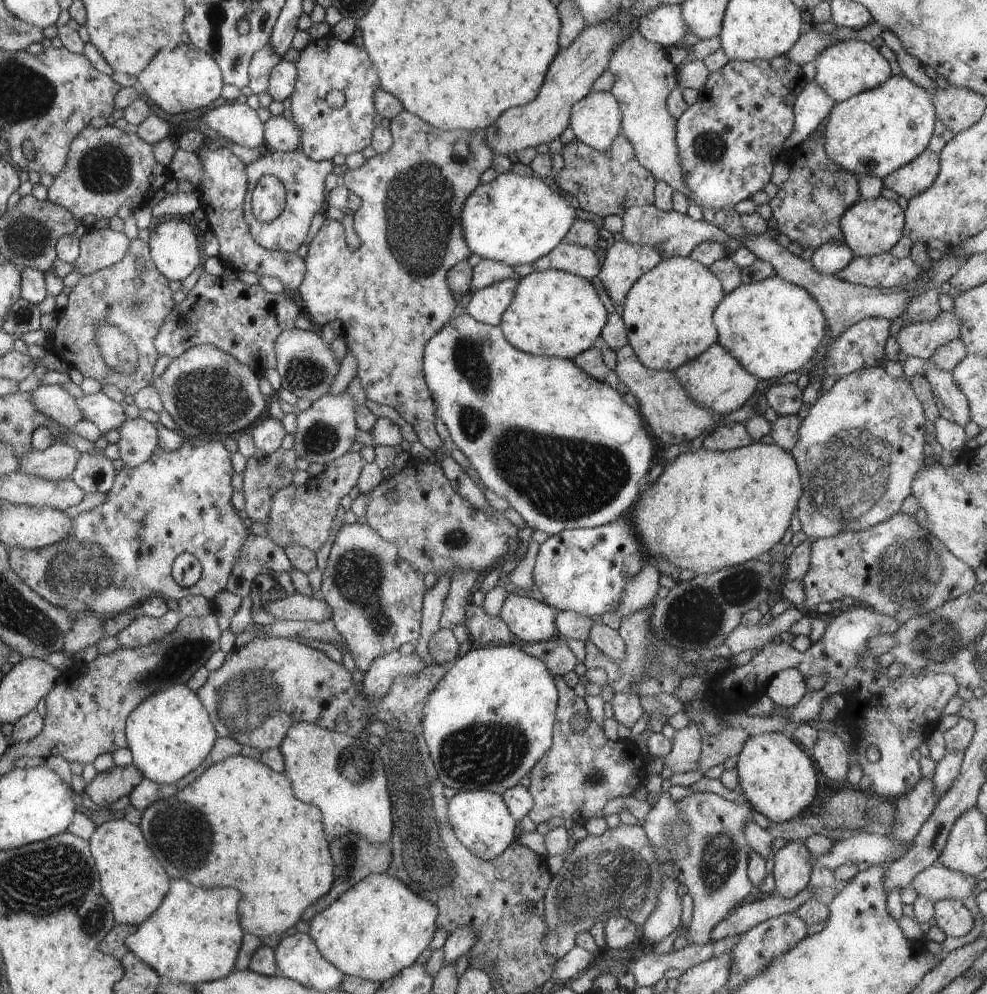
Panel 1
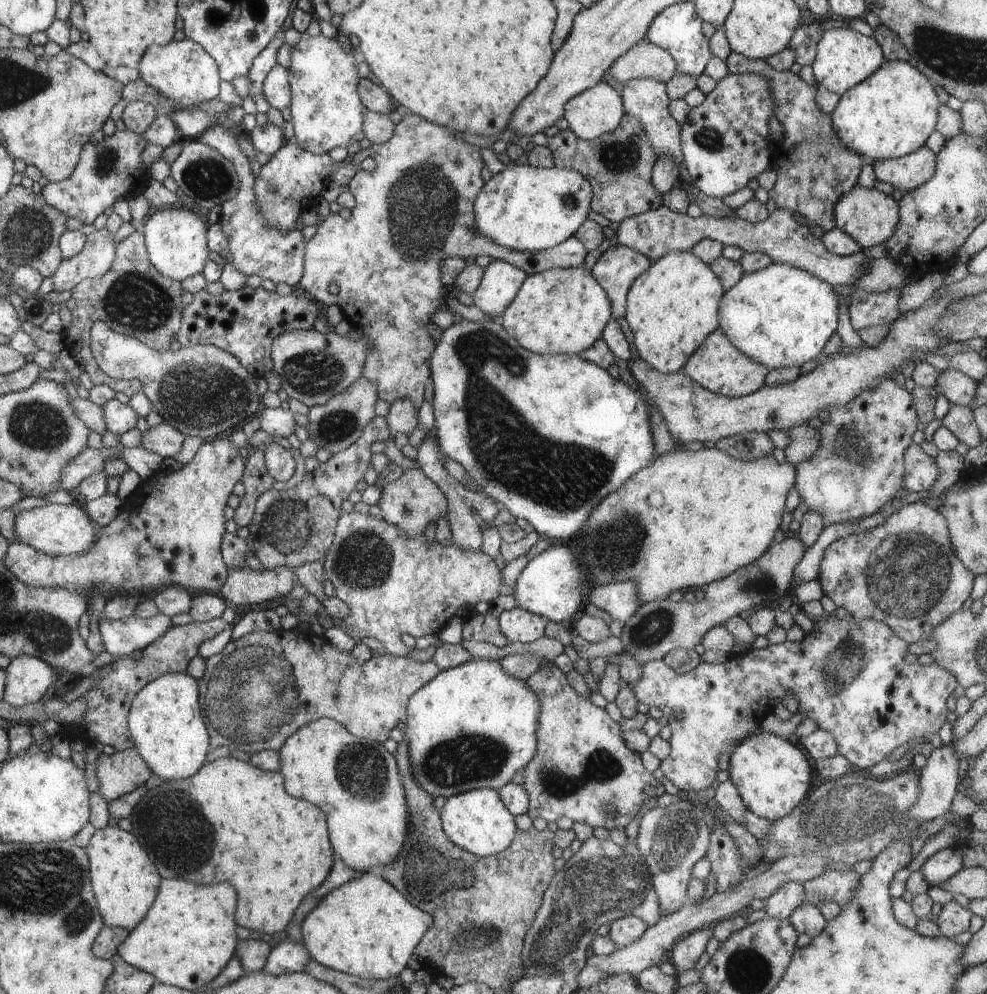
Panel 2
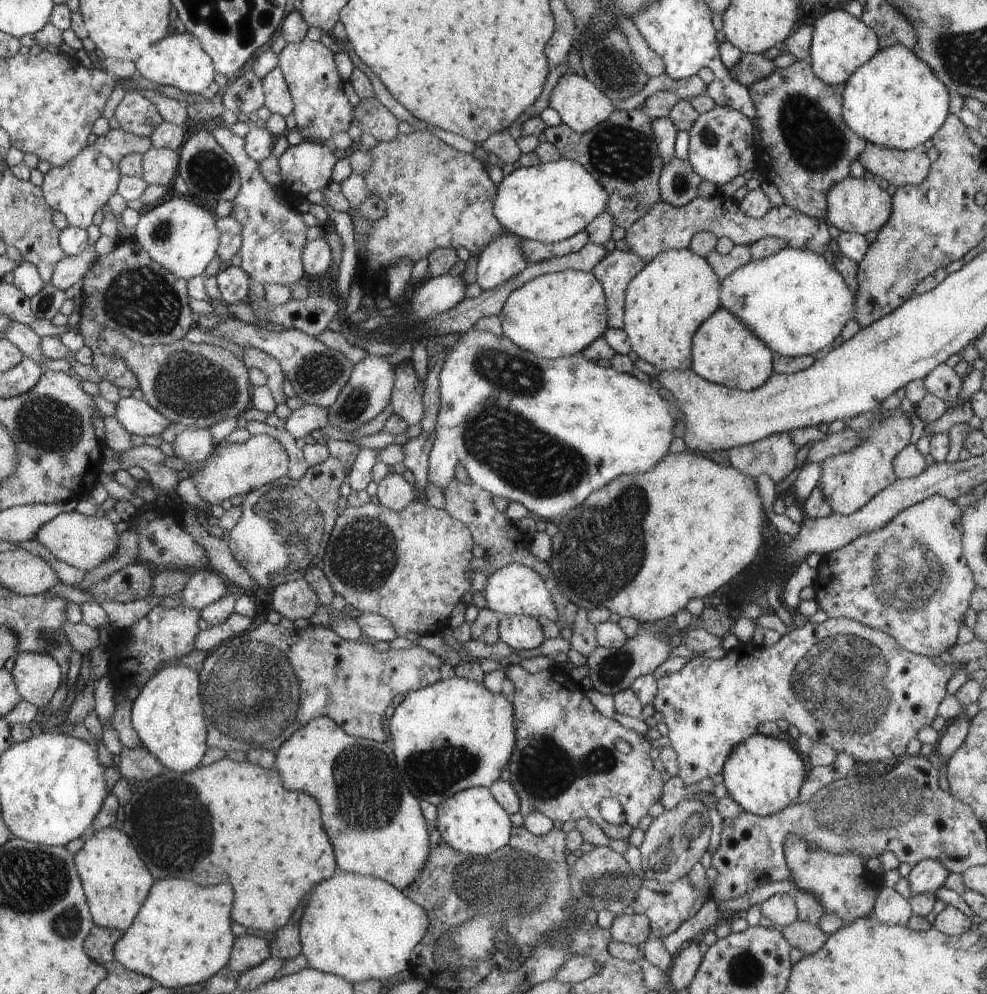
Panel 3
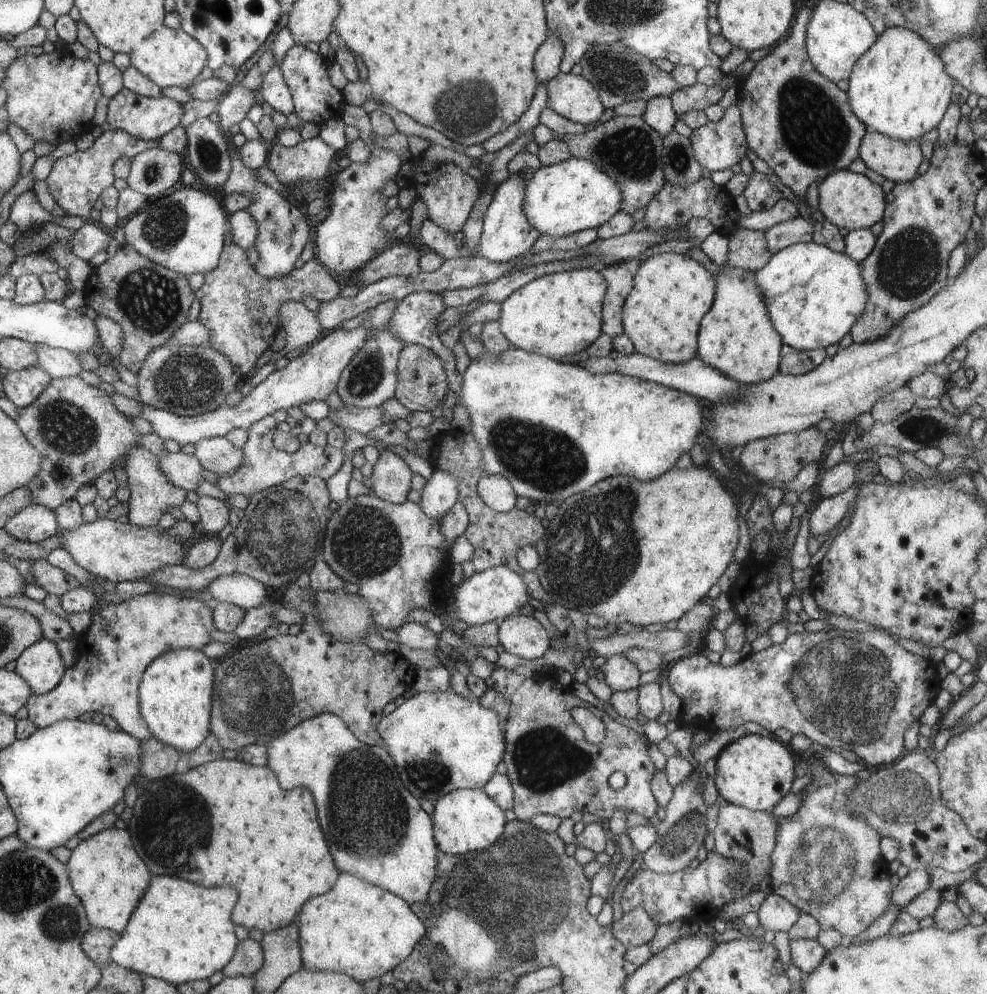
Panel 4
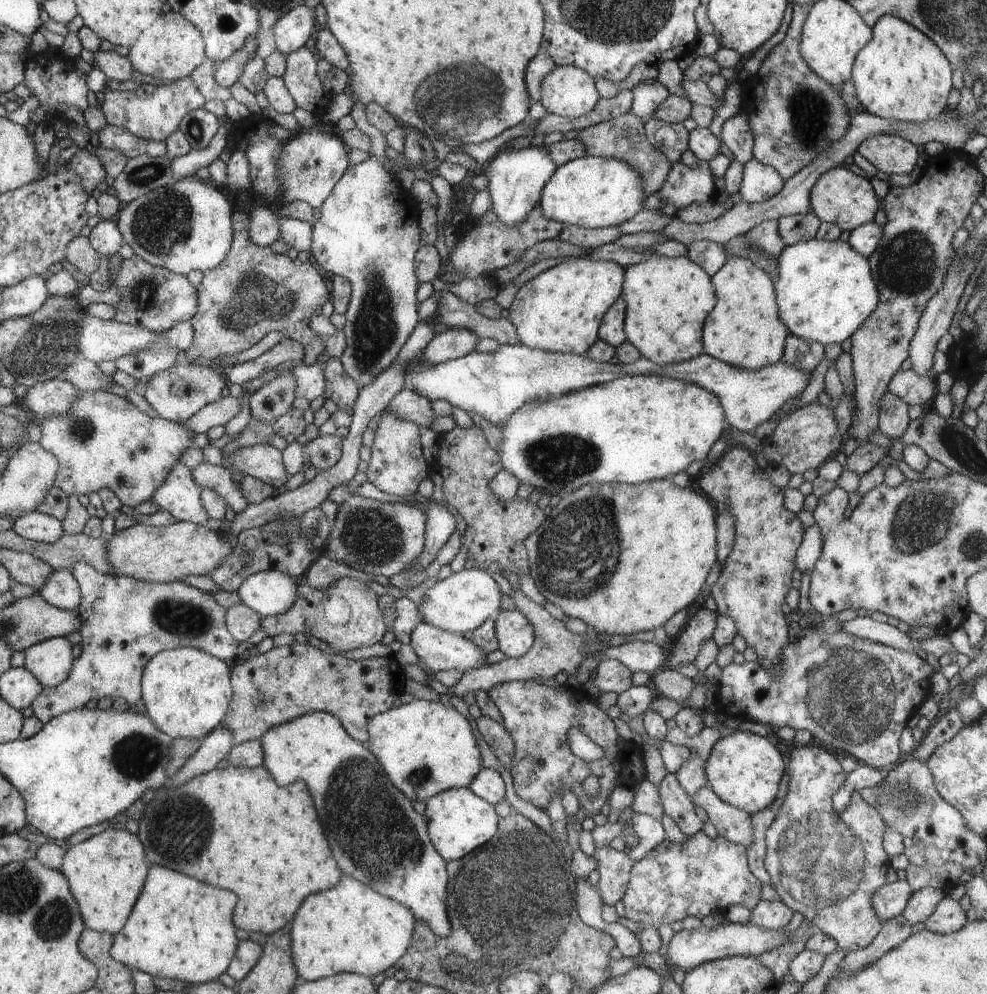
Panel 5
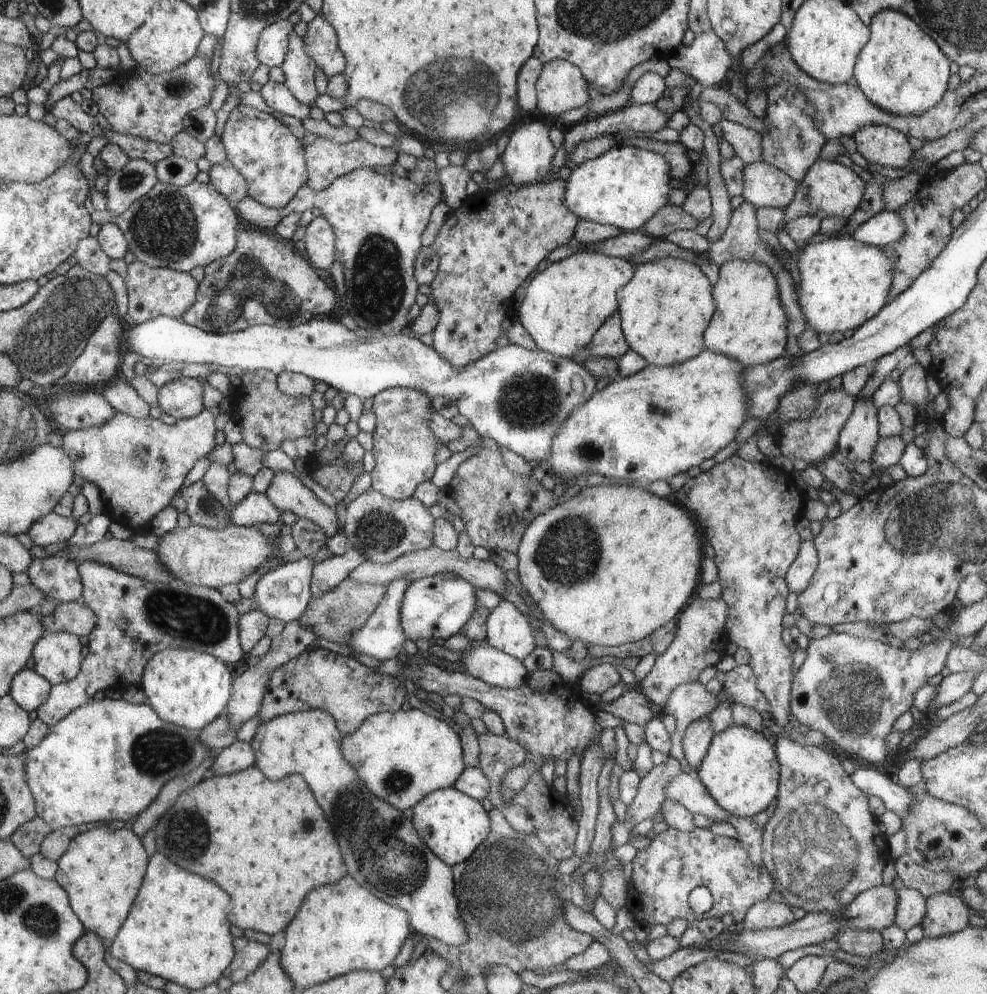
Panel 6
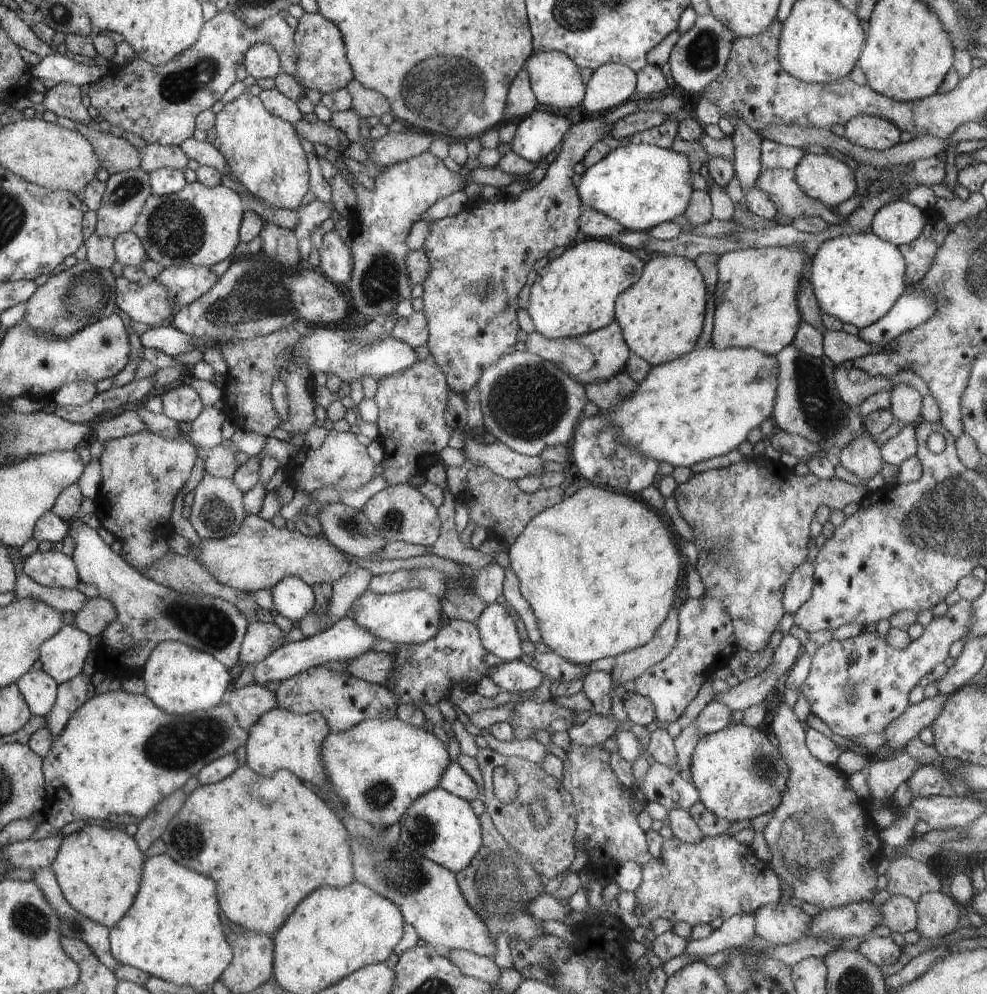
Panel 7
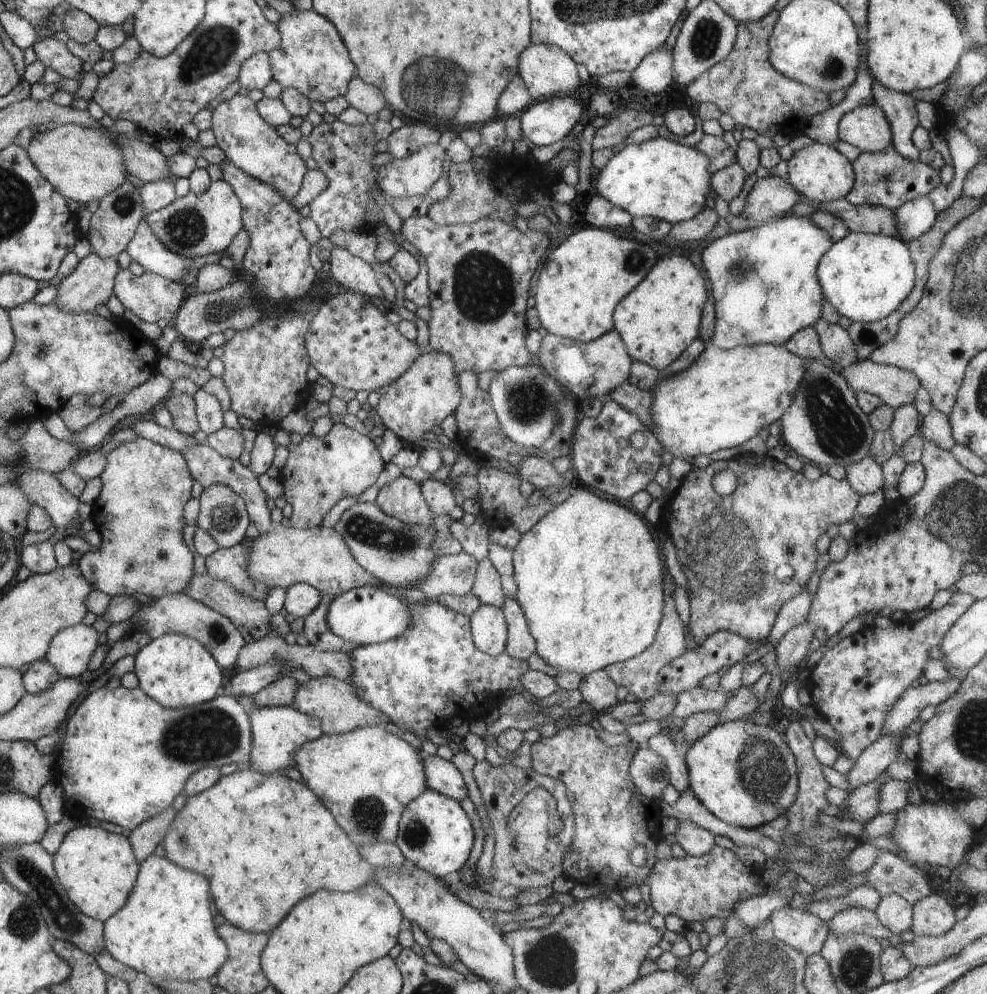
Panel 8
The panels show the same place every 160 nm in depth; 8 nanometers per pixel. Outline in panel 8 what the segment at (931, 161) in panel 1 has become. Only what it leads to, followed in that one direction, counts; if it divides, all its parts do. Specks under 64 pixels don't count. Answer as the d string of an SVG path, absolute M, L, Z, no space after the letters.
M858 104L852 110L849 110L842 116L838 123L839 140L844 140L856 148L860 148L861 152L877 153L888 149L893 144L891 123L887 119L883 109L878 105Z

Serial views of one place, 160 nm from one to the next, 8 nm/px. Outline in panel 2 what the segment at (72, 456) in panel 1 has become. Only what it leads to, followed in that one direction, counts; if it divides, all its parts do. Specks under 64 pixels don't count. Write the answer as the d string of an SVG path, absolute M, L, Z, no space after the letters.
M123 445L117 447L102 447L98 449L88 448L80 456L75 457L68 465L65 465L61 475L61 488L70 492L86 477L104 471L109 461L120 459L120 450Z

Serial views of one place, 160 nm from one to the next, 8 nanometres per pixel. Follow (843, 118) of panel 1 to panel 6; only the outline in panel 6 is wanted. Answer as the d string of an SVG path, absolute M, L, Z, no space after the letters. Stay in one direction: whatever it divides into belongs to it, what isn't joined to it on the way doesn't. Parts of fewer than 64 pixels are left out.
M884 9L870 24L871 38L859 55L855 75L862 92L876 105L902 116L919 115L936 106L948 90L950 60L923 28L900 9Z

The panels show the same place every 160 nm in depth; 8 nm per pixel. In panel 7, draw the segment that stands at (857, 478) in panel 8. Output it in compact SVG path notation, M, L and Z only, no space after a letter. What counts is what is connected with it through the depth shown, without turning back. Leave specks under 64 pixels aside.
M866 430L848 443L838 456L842 466L848 472L856 474L864 485L880 472L884 464L882 448L874 442L873 437Z

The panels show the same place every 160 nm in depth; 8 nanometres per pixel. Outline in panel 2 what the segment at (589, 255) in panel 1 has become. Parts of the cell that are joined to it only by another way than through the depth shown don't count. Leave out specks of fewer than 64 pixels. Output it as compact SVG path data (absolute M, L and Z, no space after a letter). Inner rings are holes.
M407 111L402 113L402 120L395 126L390 140L360 149L350 159L357 166L356 174L348 184L356 201L351 217L346 220L331 213L317 226L314 237L305 242L305 261L299 280L305 294L318 301L321 308L326 310L333 304L339 306L350 324L367 338L373 350L366 357L362 377L377 384L380 400L391 404L396 399L407 398L415 404L417 411L424 402L424 385L431 377L431 356L435 352L435 344L424 324L432 322L430 313L441 309L442 298L445 298L446 305L445 286L438 284L440 263L446 257L465 259L484 254L508 261L533 275L548 269L583 266L588 254L586 245L575 235L558 246L528 252L506 248L479 231L476 228L476 200L485 186L480 176L484 162L478 146L460 142L454 135L454 132L450 134L446 128ZM365 158L372 158L376 163L373 171L360 168ZM330 284L338 286L338 294L330 294Z

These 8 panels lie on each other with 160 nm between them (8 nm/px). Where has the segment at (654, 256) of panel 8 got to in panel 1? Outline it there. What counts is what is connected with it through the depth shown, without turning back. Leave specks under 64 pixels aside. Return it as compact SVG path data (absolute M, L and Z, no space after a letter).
M550 269L534 271L524 278L520 278L514 302L503 315L499 328L503 330L506 339L524 353L530 353L536 357L543 355L573 360L594 346L594 340L607 327L607 317L608 312L602 303L602 298L598 296L598 290L591 280L572 273Z

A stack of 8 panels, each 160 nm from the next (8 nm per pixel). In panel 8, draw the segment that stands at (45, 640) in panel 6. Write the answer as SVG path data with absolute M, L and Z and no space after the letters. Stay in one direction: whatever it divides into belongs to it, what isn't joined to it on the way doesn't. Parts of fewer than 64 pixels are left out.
M78 623L66 627L51 640L45 659L56 668L60 677L80 677L86 672L92 652L98 646L98 632L92 626Z

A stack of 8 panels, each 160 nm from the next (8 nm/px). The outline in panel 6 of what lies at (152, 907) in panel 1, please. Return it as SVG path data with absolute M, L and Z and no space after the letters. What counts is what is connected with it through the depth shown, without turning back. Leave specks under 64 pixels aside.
M97 825L71 838L65 853L56 861L58 870L54 879L67 891L71 908L82 921L83 927L88 932L103 937L104 941L113 941L138 898L139 888L143 884L143 878L150 862L148 854L144 851L141 837L136 836L132 829L109 829L107 826Z

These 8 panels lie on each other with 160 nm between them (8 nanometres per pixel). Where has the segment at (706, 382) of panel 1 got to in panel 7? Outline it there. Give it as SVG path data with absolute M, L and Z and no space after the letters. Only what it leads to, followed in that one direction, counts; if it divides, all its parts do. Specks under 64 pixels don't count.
M794 245L738 249L721 254L716 261L715 315L712 344L717 349L755 348L778 356L794 342L803 317L797 293L805 273L810 274L813 256Z

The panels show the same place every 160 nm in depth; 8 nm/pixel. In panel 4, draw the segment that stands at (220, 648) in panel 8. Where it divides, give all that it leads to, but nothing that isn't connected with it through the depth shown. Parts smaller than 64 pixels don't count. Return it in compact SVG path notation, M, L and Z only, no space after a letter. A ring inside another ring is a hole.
M56 548L46 556L46 562L60 568L65 574L78 580L83 588L90 588L96 596L92 606L89 630L77 638L78 657L76 664L64 672L63 680L46 694L31 695L26 705L28 719L38 729L48 728L58 720L76 720L86 712L110 715L118 729L138 738L148 740L152 733L144 722L138 700L139 684L143 681L147 668L160 656L182 649L201 651L212 641L210 630L214 628L212 608L196 596L174 596L174 594L138 594L118 604L113 603L110 594L113 584L100 586L94 576L64 549ZM106 594L112 603L106 602Z

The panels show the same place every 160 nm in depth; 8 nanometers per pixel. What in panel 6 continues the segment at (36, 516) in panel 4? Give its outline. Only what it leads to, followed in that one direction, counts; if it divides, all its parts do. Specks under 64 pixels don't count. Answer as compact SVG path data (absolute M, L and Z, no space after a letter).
M52 511L43 516L27 532L34 545L48 546L54 542L68 542L76 532L79 520L74 517L63 517Z

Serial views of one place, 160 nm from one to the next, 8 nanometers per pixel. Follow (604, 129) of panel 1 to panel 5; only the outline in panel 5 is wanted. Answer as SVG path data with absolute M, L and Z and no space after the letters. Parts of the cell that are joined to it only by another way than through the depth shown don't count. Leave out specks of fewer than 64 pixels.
M562 65L544 78L539 101L550 114L576 118L587 115L600 99L591 73L576 65Z

